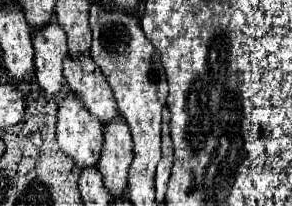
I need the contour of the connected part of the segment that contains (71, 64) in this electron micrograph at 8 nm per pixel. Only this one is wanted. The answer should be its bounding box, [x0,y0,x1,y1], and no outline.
[63,54,119,124]

